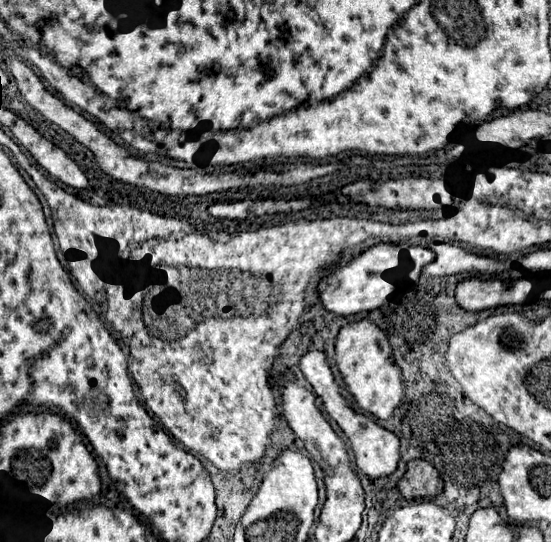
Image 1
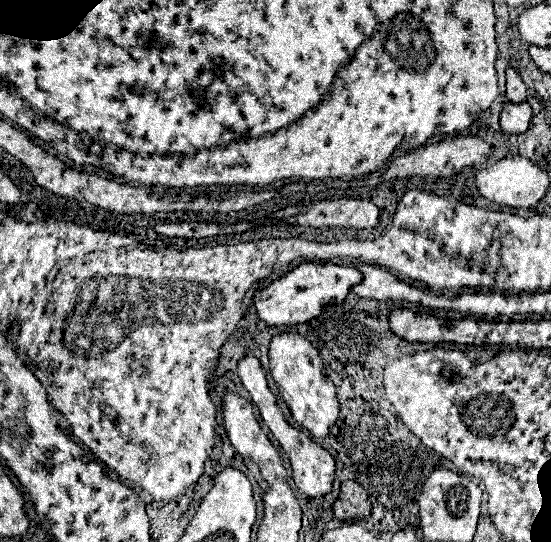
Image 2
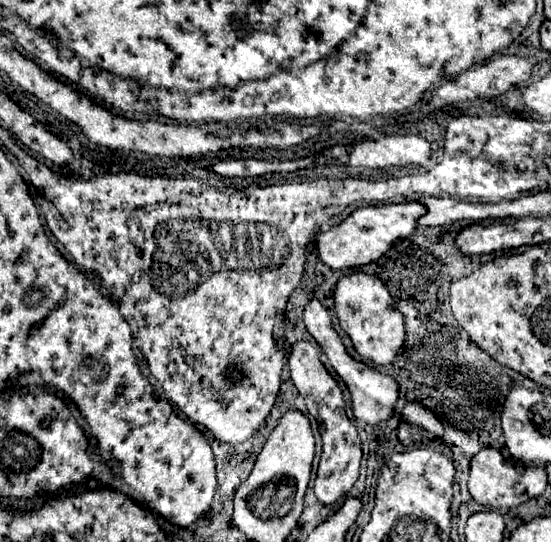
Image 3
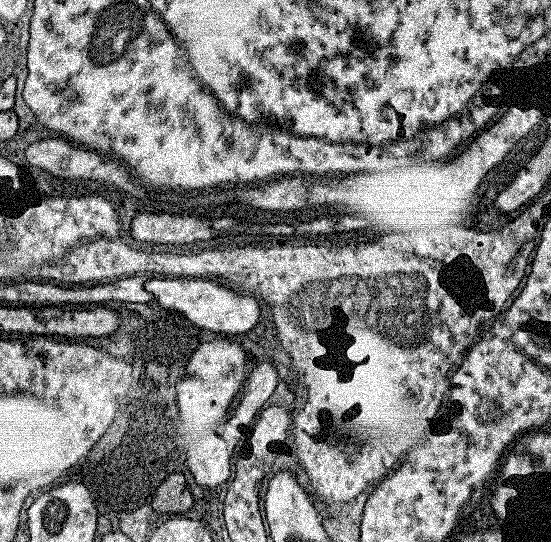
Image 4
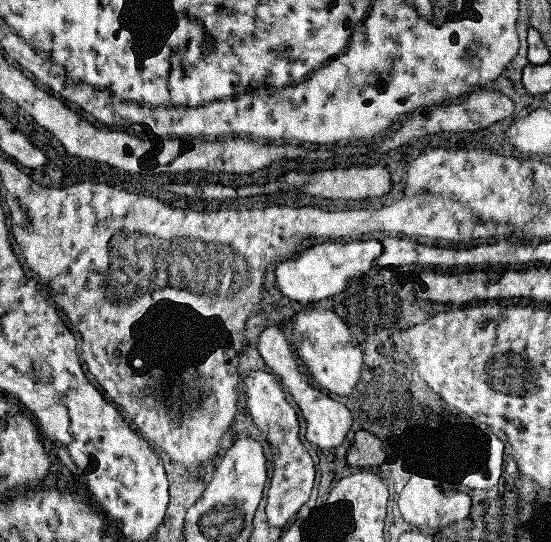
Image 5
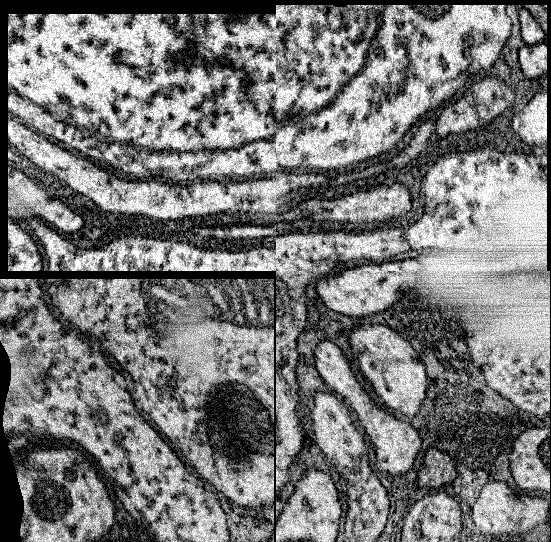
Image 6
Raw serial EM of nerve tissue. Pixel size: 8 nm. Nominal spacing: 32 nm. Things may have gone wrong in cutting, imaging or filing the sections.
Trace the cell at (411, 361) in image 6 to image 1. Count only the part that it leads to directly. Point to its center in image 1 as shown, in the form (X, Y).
(363, 356)

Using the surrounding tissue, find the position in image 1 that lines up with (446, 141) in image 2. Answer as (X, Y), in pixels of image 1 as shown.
(508, 116)

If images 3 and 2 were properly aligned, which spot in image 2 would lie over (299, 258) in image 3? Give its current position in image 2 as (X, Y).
(236, 312)

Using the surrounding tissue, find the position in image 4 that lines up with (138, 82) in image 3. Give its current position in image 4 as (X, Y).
(421, 133)

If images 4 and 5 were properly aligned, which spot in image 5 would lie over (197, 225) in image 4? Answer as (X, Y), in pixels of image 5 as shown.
(320, 180)

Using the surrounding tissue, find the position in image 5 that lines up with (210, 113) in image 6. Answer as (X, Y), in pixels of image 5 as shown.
(177, 68)

